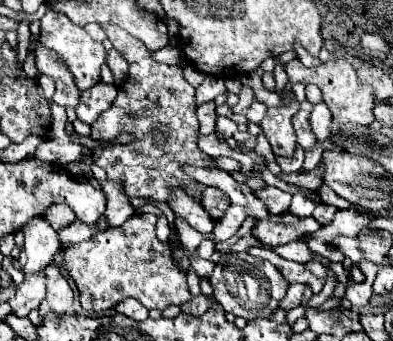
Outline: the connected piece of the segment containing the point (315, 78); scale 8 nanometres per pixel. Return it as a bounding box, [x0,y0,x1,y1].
[286,59,374,127]

